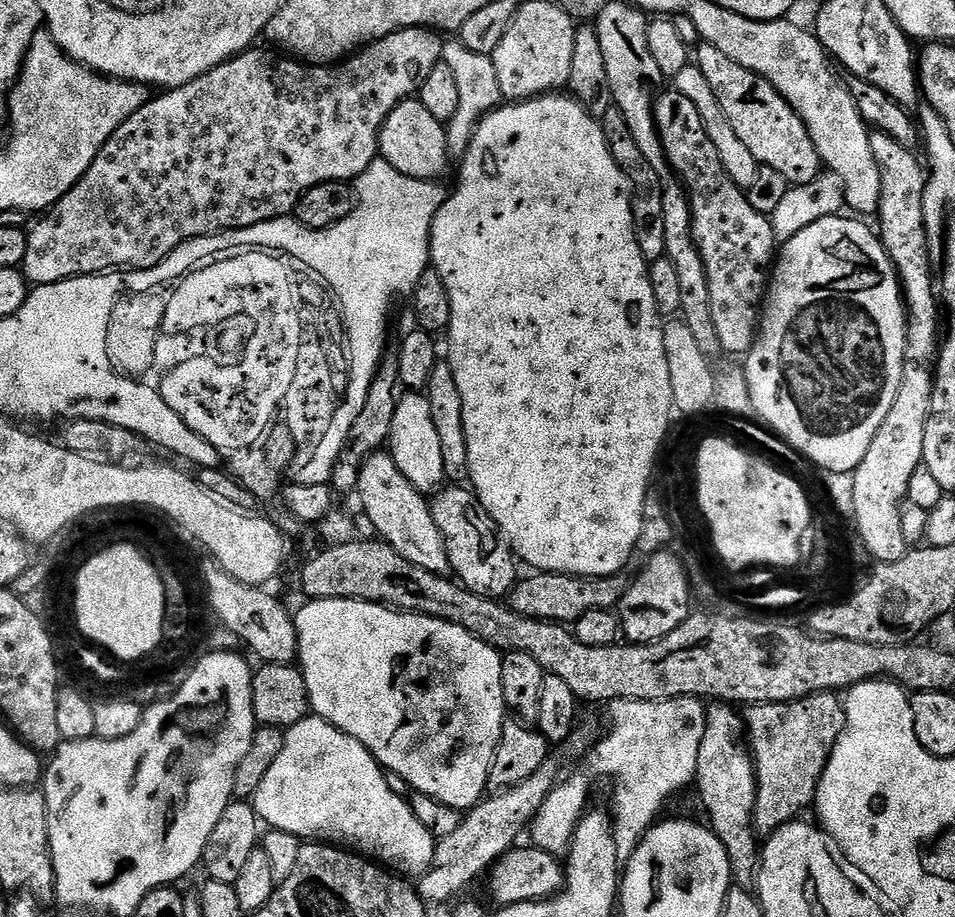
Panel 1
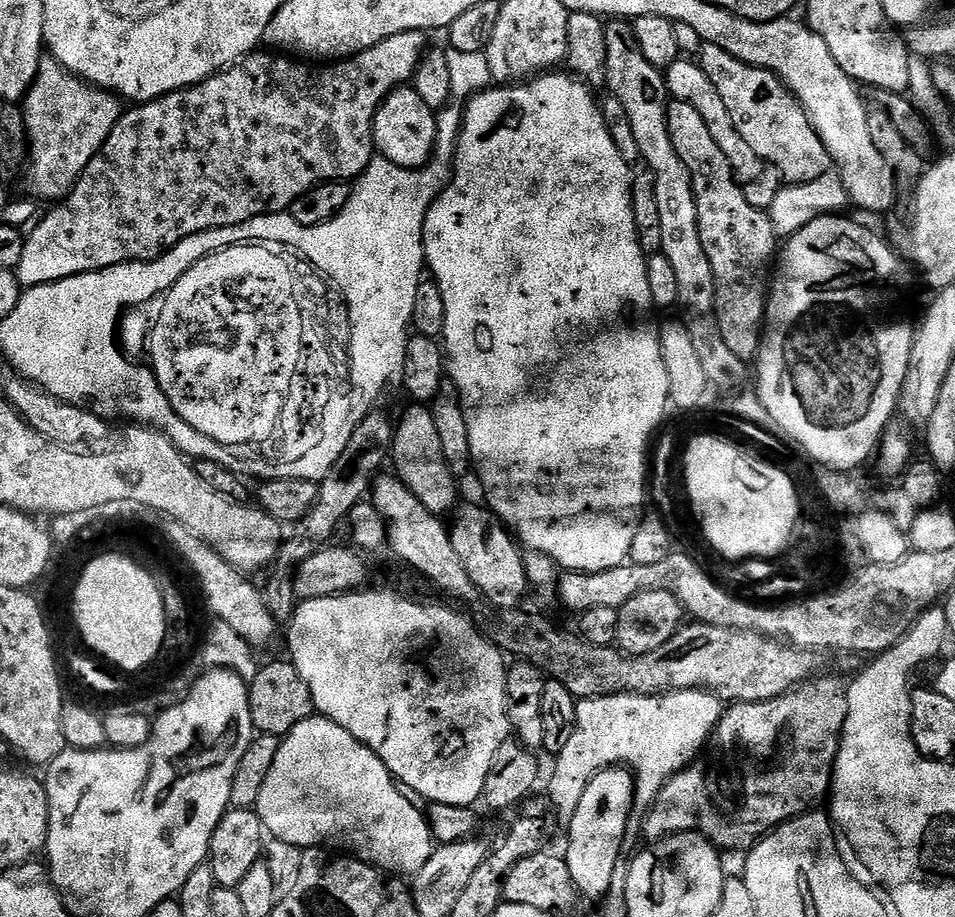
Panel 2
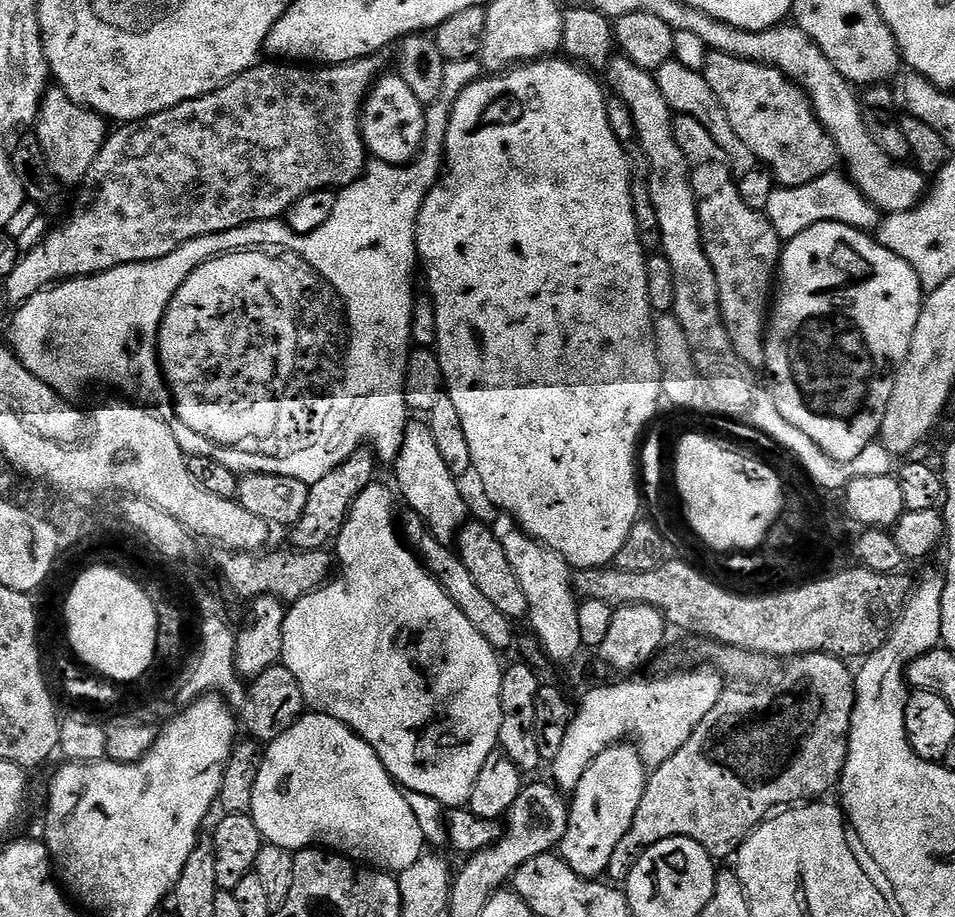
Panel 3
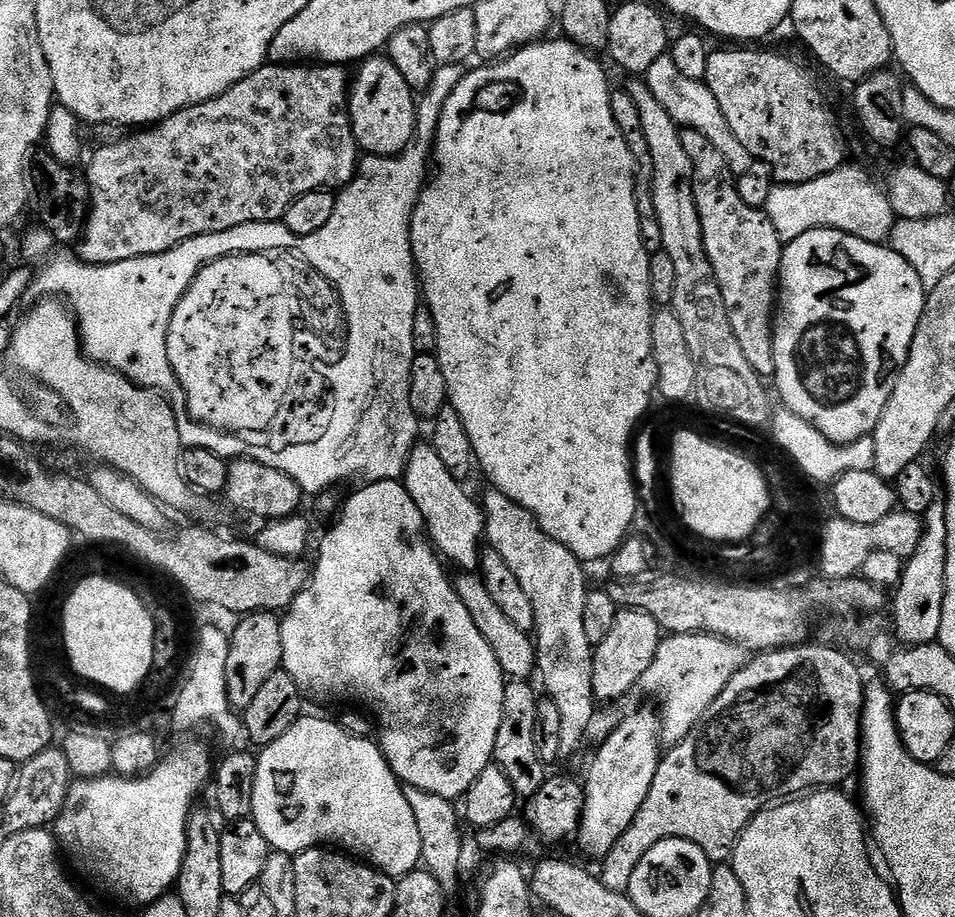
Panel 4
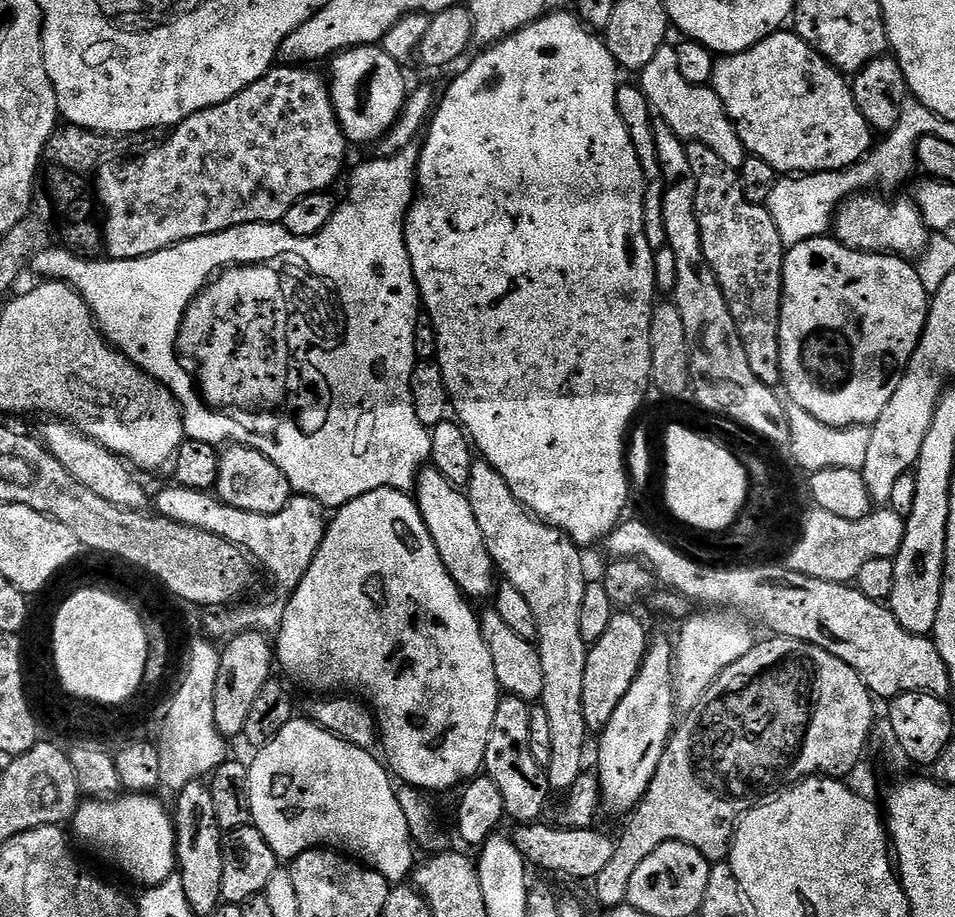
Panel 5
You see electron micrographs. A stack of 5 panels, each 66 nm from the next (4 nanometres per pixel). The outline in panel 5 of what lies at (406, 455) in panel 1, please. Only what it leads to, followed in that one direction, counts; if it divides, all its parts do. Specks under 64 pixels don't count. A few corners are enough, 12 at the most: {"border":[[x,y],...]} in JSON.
{"border":[[425,466],[414,499],[469,601],[498,573],[467,495]]}

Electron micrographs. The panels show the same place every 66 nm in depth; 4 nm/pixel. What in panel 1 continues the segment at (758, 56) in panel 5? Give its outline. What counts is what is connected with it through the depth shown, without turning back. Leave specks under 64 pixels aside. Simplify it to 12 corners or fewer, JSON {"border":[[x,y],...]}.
{"border":[[722,50],[694,64],[734,134],[792,186],[822,175],[810,130],[769,80]]}

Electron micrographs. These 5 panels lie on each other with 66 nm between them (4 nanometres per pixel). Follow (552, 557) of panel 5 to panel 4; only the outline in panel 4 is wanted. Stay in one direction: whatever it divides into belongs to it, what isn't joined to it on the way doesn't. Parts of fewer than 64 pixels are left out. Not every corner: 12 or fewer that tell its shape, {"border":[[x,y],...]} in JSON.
{"border":[[488,490],[484,535],[534,605],[536,672],[561,757],[598,704],[585,565]]}

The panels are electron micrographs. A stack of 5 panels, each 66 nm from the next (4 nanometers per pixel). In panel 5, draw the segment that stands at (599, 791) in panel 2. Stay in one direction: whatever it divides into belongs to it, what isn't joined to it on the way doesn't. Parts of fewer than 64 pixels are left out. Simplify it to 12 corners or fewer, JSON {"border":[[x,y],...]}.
{"border":[[669,641],[599,733],[607,811],[631,813],[662,762],[678,713]]}

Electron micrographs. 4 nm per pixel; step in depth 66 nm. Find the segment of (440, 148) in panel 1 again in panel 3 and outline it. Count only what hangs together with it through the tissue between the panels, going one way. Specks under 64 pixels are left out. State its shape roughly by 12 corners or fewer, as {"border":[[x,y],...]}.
{"border":[[400,75],[377,79],[364,101],[364,147],[411,164],[426,106]]}

